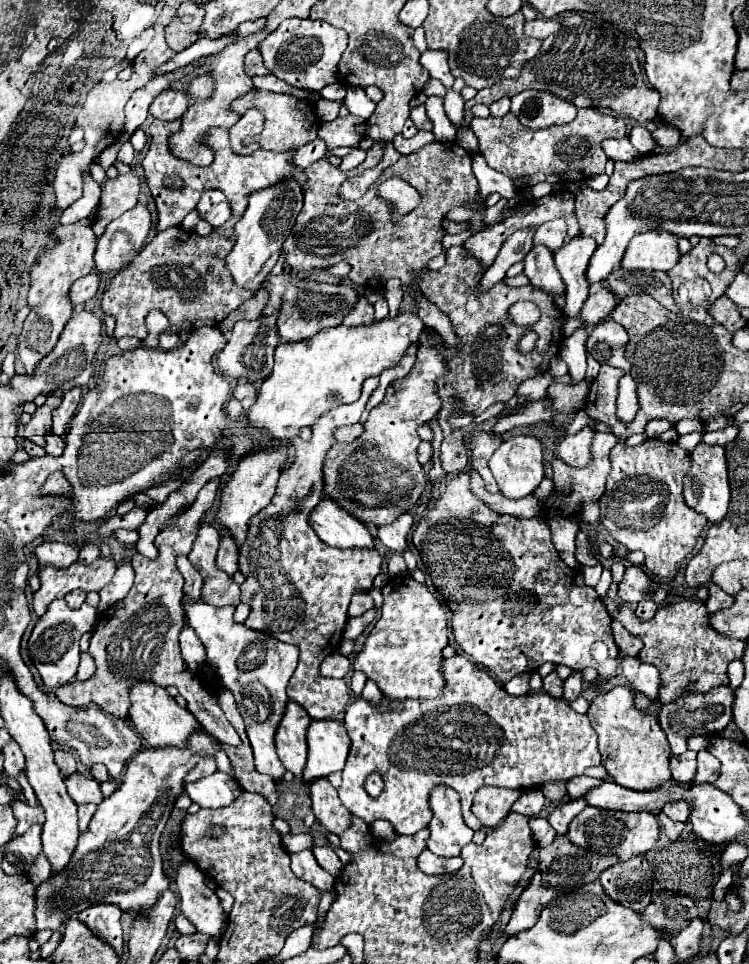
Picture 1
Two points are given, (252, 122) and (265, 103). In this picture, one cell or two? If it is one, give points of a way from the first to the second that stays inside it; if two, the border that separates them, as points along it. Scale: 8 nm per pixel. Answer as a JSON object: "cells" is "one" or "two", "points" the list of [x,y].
{"cells":"two","points":[[240,116],[245,115],[249,110],[258,110],[264,116],[265,124],[262,133],[259,136],[248,139],[248,144],[259,143],[260,148]]}

